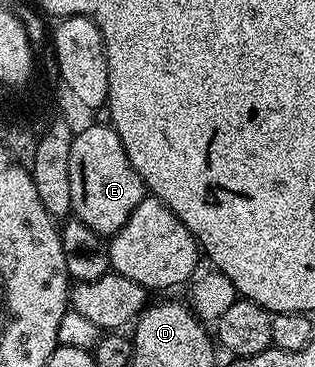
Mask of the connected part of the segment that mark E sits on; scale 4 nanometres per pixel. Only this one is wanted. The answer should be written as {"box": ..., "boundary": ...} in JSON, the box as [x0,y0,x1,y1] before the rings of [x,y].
{"box":[69,125,145,237],"boundary":[[[88,125],[83,132],[76,134],[71,141],[69,153],[69,193],[71,194],[71,210],[74,218],[85,221],[89,229],[93,229],[101,236],[110,237],[129,221],[133,209],[145,198],[143,179],[133,169],[125,149],[121,145],[121,137],[114,127],[96,127]]]}

